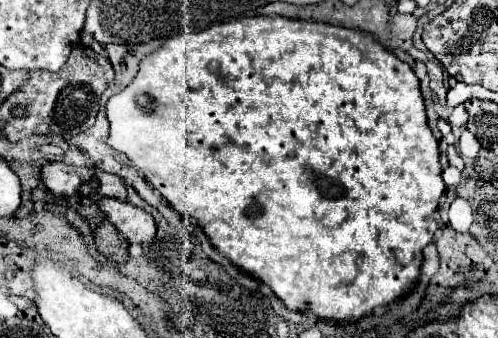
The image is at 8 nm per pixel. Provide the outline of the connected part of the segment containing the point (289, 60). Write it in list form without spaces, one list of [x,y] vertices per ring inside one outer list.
[[[254,16],[168,38],[154,54],[142,58],[136,78],[108,100],[106,114],[110,122],[108,144],[114,150],[124,152],[132,166],[136,166],[184,218],[198,220],[200,228],[220,254],[240,270],[266,282],[290,310],[310,310],[320,320],[350,322],[372,314],[376,306],[392,304],[418,280],[422,248],[432,242],[434,232],[438,230],[438,222],[432,216],[446,188],[442,180],[440,150],[426,120],[424,100],[414,70],[366,32],[284,16]]]

